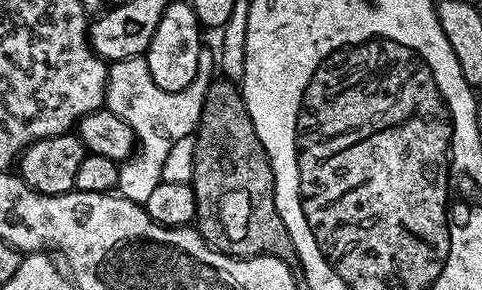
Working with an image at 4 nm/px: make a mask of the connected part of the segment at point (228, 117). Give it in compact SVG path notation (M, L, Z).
M213 80L212 85L206 91L206 99L202 103L200 126L196 128L194 134L195 141L196 146L192 149L190 184L196 196L194 225L200 236L216 252L225 253L227 257L261 255L277 257L288 264L292 273L299 274L301 268L296 248L282 223L282 215L278 215L272 164L269 163L266 151L258 139L258 131L254 131L254 123L250 119L250 111L244 102L244 94L231 80Z

